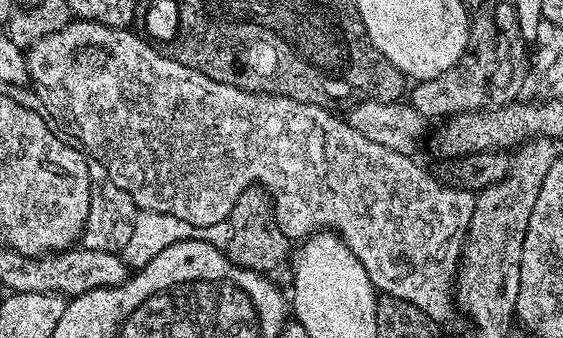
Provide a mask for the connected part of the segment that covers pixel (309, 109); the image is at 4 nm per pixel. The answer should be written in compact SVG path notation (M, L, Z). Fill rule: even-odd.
M73 18L66 26L62 26L62 30L54 34L46 34L46 38L34 42L31 48L27 49L26 59L28 79L34 89L35 99L37 96L54 115L61 116L72 127L73 134L80 139L79 147L91 159L102 162L102 166L106 166L106 174L110 174L114 186L122 186L122 190L130 194L139 211L158 211L161 214L174 215L201 230L206 230L210 226L227 221L234 210L234 202L238 202L240 195L247 188L259 186L271 198L278 226L282 226L282 234L286 234L289 240L298 242L321 230L334 230L346 247L356 255L358 262L362 262L377 293L397 296L400 300L418 306L418 310L426 313L433 322L446 319L448 311L454 308L453 301L450 299L450 285L458 275L464 238L468 235L468 227L476 205L476 193L461 188L451 188L450 185L436 179L431 171L423 172L415 164L412 156L386 150L386 146L378 146L378 142L370 142L366 134L358 134L358 130L354 130L354 126L350 126L347 119L340 117L339 120L332 113L335 111L327 107L319 104L299 104L285 96L266 96L262 92L247 92L238 90L234 86L226 86L222 82L214 82L214 78L206 78L206 74L190 66L182 66L182 62L174 62L166 58L158 50L154 50L154 46L150 46L148 41L132 28L111 28L93 20Z

